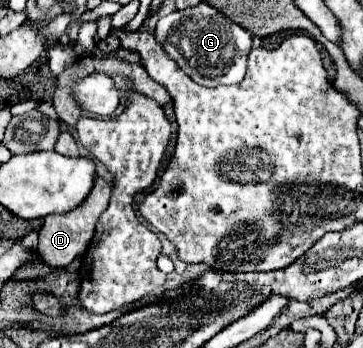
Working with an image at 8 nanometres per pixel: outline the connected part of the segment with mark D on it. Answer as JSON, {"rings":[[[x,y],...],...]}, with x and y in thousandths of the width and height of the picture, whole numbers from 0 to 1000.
{"rings":[[[281,509],[264,514],[253,555],[237,566],[237,578],[209,595],[198,612],[171,612],[171,618],[132,618],[110,652],[110,704],[105,704],[105,733],[143,767],[182,767],[198,756],[204,739],[226,733],[242,716],[242,698],[253,693],[259,675],[259,647],[275,624],[275,612],[298,595],[309,532],[292,526]]]}

